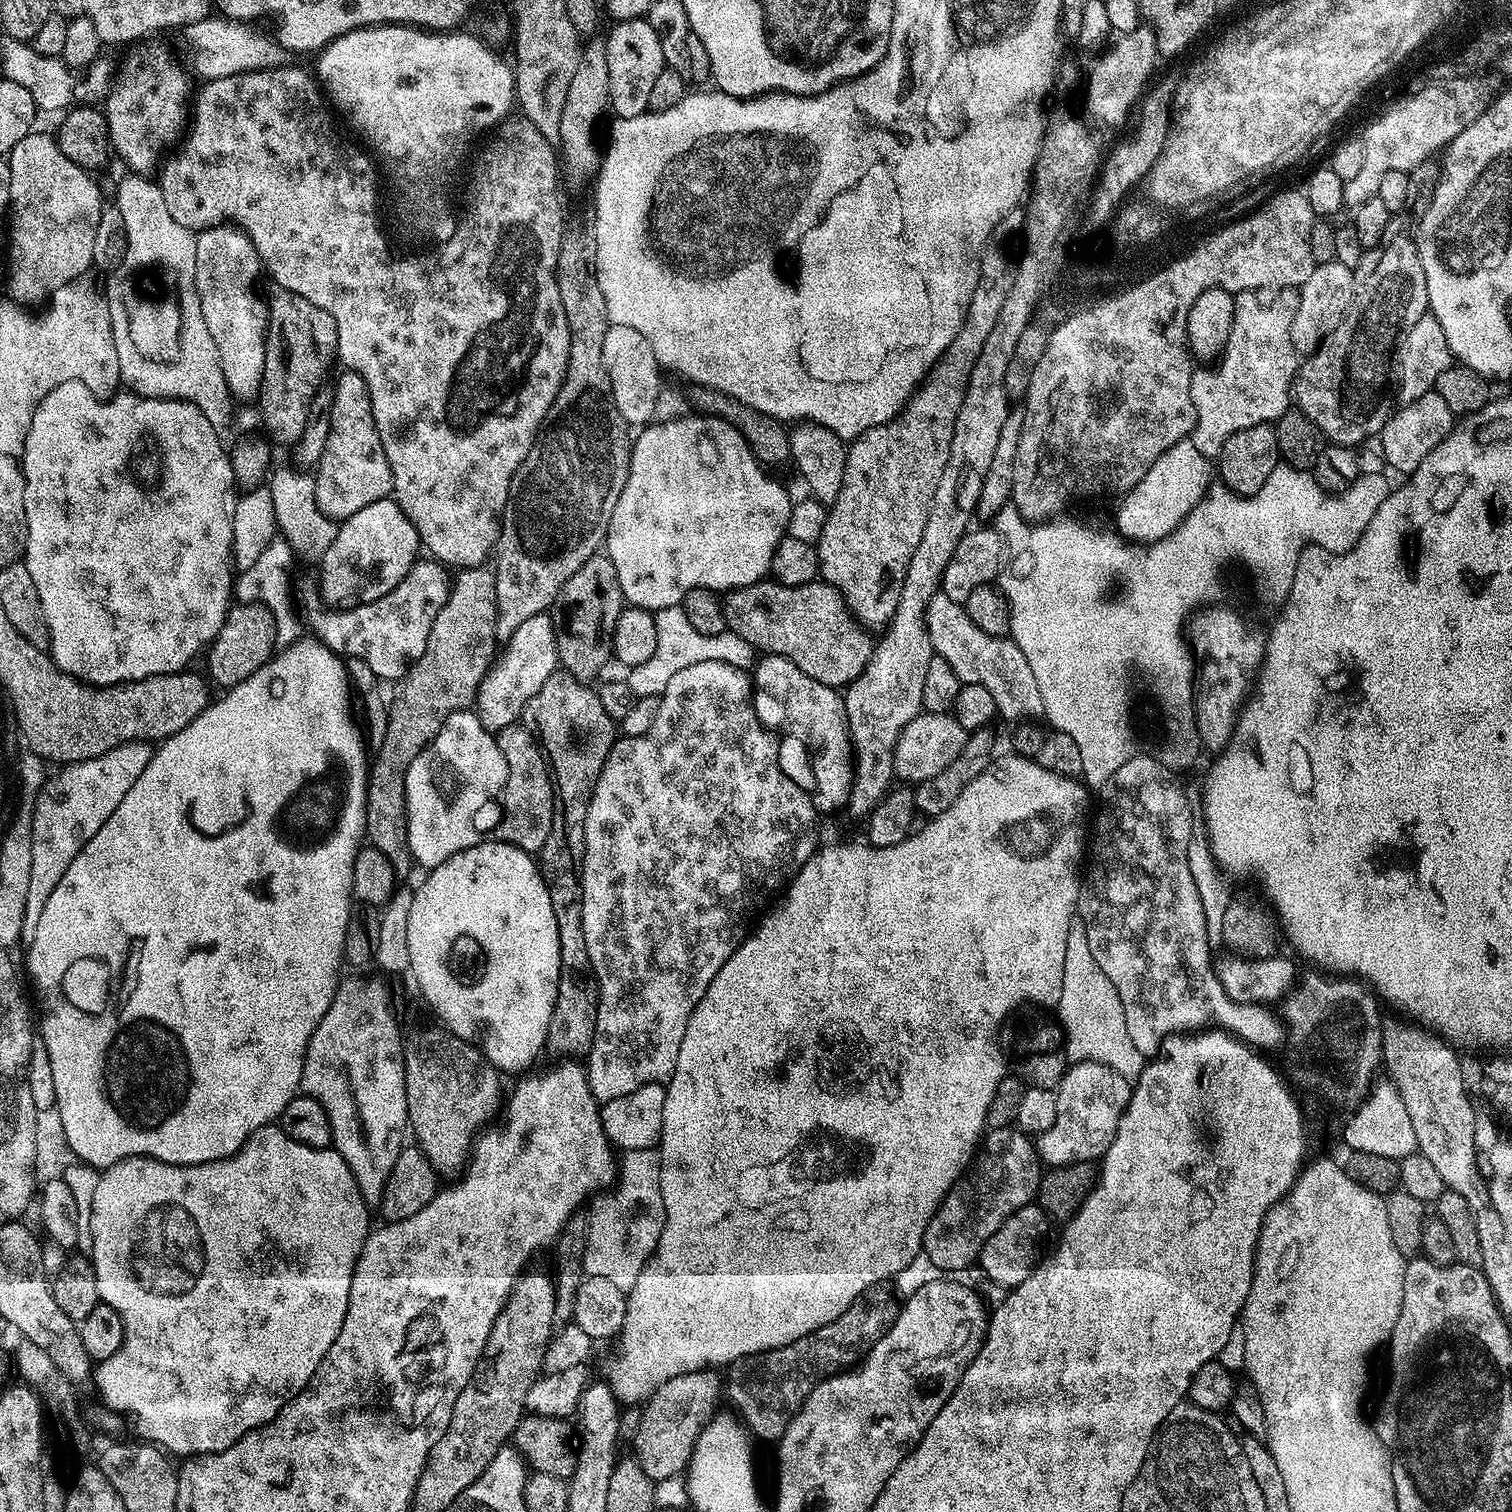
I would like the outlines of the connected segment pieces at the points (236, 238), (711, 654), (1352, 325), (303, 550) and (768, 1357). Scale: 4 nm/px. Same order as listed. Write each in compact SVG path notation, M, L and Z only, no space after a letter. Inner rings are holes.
M223 223L197 233L193 288L198 294L211 341L218 349L224 381L237 399L255 399L259 395L265 370L268 307L254 286L260 272L262 274L262 265L257 250L242 228Z
M683 607L659 608L654 613L656 620L657 646L654 654L646 662L633 667L626 679L630 690L638 698L642 696L660 696L666 690L666 682L678 674L678 670L686 670L686 666L694 666L697 662L714 662L721 660L735 668L747 669L754 660L754 649L738 634L725 630L722 634L698 634L694 626L690 626L690 618L686 618Z
M1396 240L1390 241L1381 252L1373 254L1372 264L1376 267L1372 272L1372 276L1366 277L1364 284L1360 284L1360 282L1353 283L1352 302L1346 310L1342 322L1338 322L1336 329L1334 329L1333 332L1330 333L1318 347L1316 347L1315 352L1311 353L1311 355L1305 359L1308 361L1306 361L1305 364L1303 361L1303 363L1299 365L1298 371L1292 382L1292 394L1295 407L1311 422L1311 424L1313 424L1314 427L1316 427L1316 431L1320 433L1321 437L1323 437L1325 441L1331 442L1333 445L1363 445L1363 440L1368 440L1371 436L1373 439L1373 437L1379 433L1380 429L1383 428L1384 423L1387 422L1390 415L1390 407L1388 408L1388 396L1390 400L1390 377L1394 372L1394 357L1398 351L1398 345L1401 343L1402 337L1412 329L1414 322L1418 322L1418 318L1422 318L1429 311L1428 295L1426 294L1426 276L1422 274L1420 260L1409 245L1407 248L1406 245L1399 244Z
M275 465L268 474L266 487L272 496L276 525L297 555L321 559L337 537L339 525L321 514L316 502L315 477L308 472Z
M888 1286L867 1288L864 1293L852 1303L834 1322L806 1334L806 1338L798 1338L798 1342L790 1342L790 1346L778 1346L774 1350L759 1352L753 1356L743 1356L726 1372L726 1396L732 1399L731 1407L735 1409L741 1420L750 1429L753 1437L764 1440L779 1441L792 1416L802 1406L802 1402L810 1394L815 1384L828 1376L835 1376L837 1372L845 1371L857 1363L864 1353L872 1347L886 1329L894 1323L900 1313L901 1301L897 1293Z

